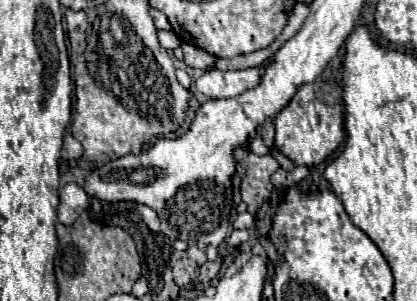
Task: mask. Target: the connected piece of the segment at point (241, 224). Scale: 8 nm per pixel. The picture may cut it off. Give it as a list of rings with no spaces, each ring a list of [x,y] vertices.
[[[249,212],[238,214],[232,223],[235,230],[251,230],[255,228],[255,218]]]

